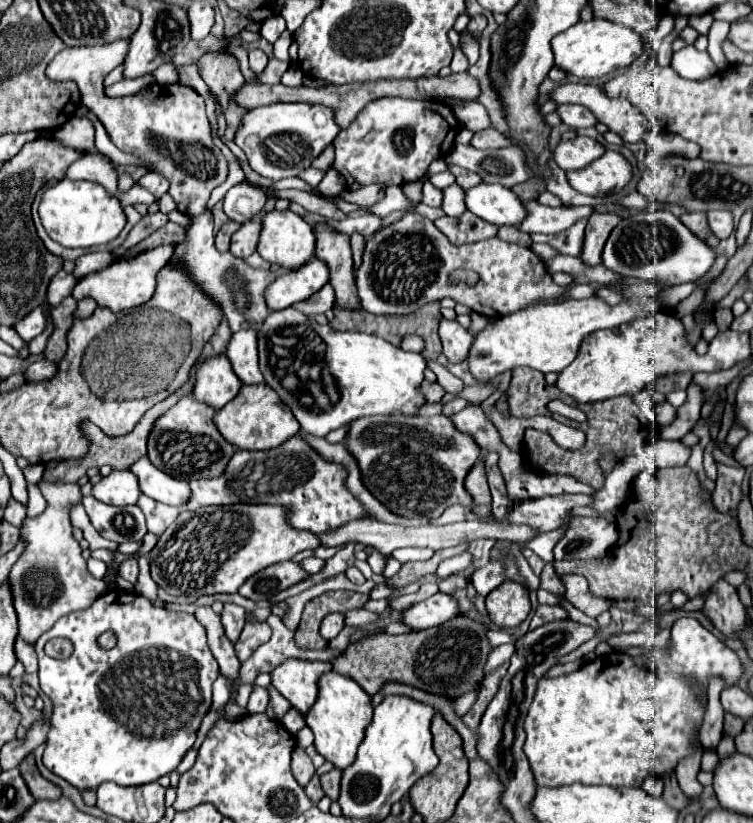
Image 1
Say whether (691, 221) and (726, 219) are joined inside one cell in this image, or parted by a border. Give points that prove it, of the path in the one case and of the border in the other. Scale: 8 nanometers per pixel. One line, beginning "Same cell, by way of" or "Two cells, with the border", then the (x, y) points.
Two cells, with the border (706, 212), (706, 218), (709, 229), (712, 231), (712, 234), (716, 235), (717, 239), (720, 240)

